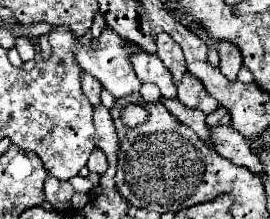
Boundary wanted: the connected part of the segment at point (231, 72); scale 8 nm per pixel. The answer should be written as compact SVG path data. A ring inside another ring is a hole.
M218 41L218 53L220 53L220 71L226 75L226 79L234 81L238 77L238 71L242 67L242 55L238 49L234 49L228 41Z

